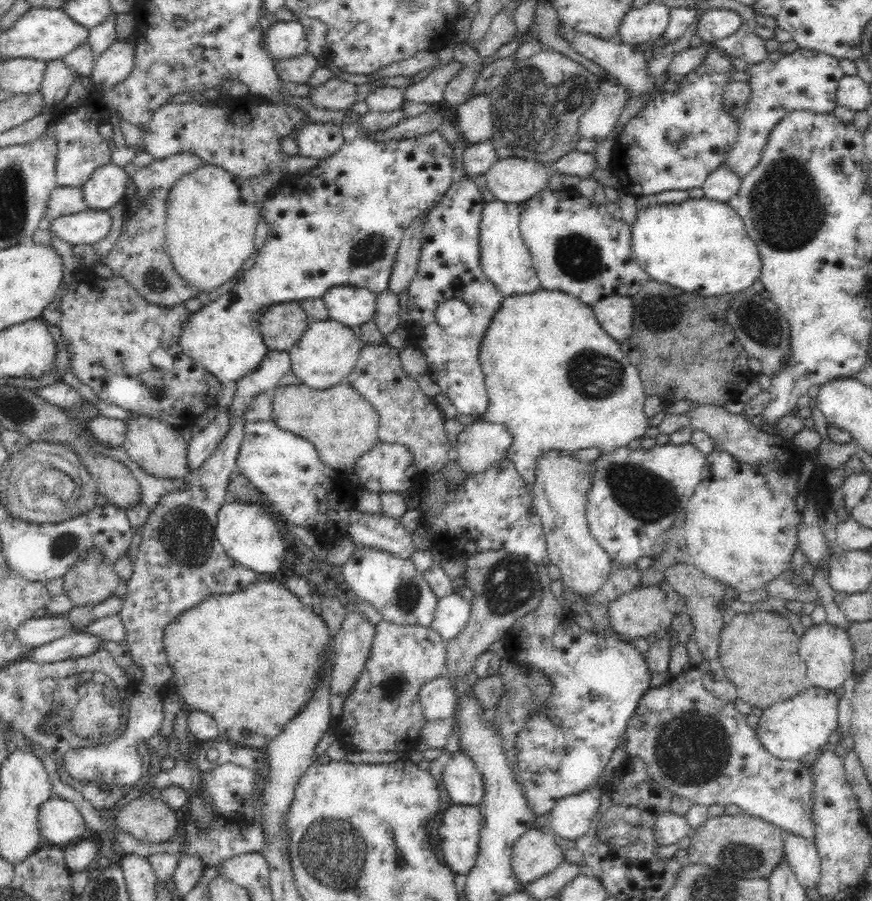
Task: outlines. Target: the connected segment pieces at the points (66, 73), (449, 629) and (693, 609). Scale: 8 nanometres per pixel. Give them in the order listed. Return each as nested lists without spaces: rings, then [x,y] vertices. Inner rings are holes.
[[[63,58],[47,62],[40,91],[44,95],[45,105],[54,106],[64,100],[78,76],[64,63]]]
[[[458,592],[439,598],[430,628],[447,642],[462,632],[468,623],[471,611],[470,602]]]
[[[686,559],[678,562],[676,567],[668,566],[664,570],[664,577],[670,582],[673,590],[678,593],[680,598],[685,600],[683,611],[688,614],[694,626],[693,636],[703,654],[703,658],[706,660],[717,658],[719,656],[720,631],[725,626],[725,615],[731,613],[725,602],[736,600],[738,592],[704,574],[693,562],[687,562]]]

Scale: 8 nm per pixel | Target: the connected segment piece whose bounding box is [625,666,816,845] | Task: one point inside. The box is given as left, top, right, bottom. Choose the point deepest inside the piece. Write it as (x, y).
(699, 747)

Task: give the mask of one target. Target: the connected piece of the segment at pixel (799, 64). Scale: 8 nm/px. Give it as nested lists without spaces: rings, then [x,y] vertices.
[[[801,47],[784,55],[778,62],[770,62],[767,59],[759,64],[750,65],[747,71],[750,73],[747,82],[751,86],[751,95],[746,110],[740,118],[737,118],[738,142],[734,142],[725,160],[725,165],[740,178],[744,178],[758,164],[768,136],[773,130],[772,126],[785,114],[792,110],[832,113],[832,109],[838,103],[836,94],[838,82],[845,76],[837,58]]]

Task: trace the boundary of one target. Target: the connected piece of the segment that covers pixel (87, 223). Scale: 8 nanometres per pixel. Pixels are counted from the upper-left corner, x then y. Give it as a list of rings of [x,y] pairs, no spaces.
[[[86,209],[76,214],[62,214],[48,221],[52,237],[68,242],[72,247],[93,245],[102,240],[108,232],[112,219],[105,210]]]

